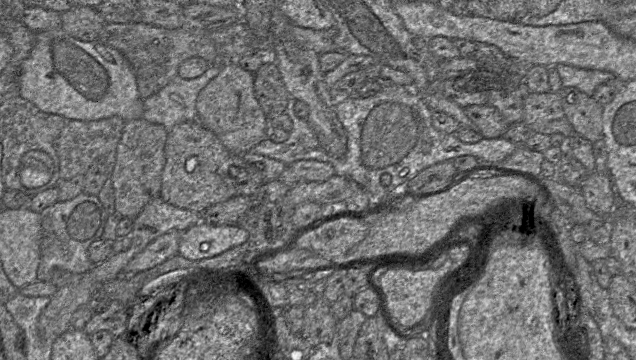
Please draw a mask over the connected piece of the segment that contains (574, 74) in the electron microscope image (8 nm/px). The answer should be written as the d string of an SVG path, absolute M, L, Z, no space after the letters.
M558 64L556 68L563 88L575 87L591 97L597 86L614 78L613 74L606 71L582 69L565 64Z

